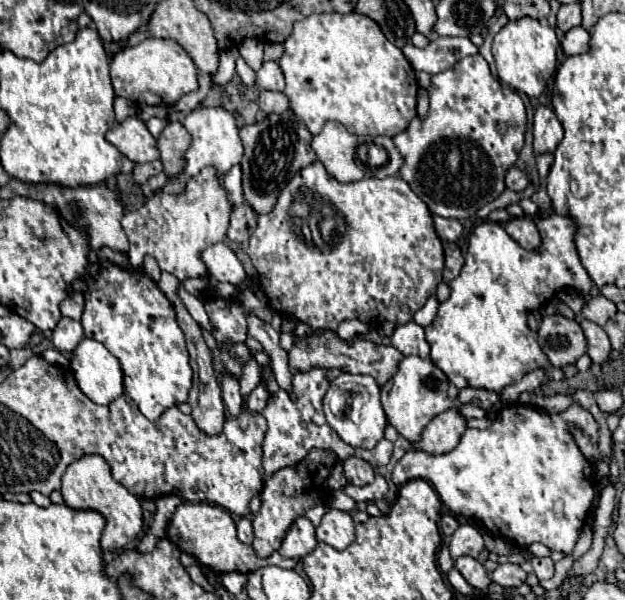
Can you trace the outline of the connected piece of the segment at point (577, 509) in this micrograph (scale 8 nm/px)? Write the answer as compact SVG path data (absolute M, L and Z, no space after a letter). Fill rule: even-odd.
M576 403L558 415L548 415L544 411L530 409L524 405L510 405L500 411L496 421L488 429L482 431L466 429L464 435L460 437L460 443L446 455L406 451L406 455L394 467L392 481L396 485L404 485L406 481L412 479L424 479L436 489L438 497L452 513L464 517L476 517L500 537L504 535L512 537L520 547L528 547L538 541L552 551L562 551L564 555L568 555L572 553L578 533L584 525L584 519L592 507L594 487L586 473L586 469L592 469L592 465L584 459L584 455L576 447L572 435L568 433L566 423L582 427L596 443L598 425L592 419L592 415L580 409Z

